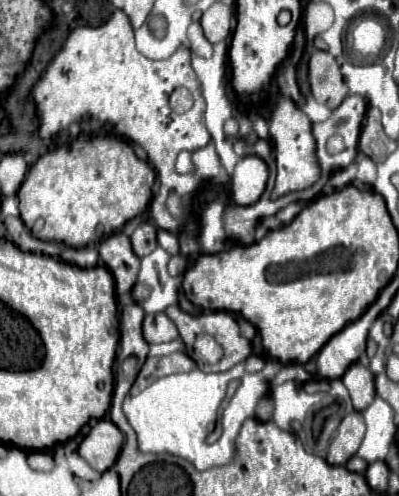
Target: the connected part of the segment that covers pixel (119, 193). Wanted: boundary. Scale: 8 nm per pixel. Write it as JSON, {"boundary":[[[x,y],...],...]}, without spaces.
{"boundary":[[[110,136],[78,138],[68,146],[44,154],[28,172],[24,184],[18,190],[20,218],[38,240],[54,240],[72,248],[84,248],[88,242],[98,240],[98,226],[102,226],[102,234],[108,236],[112,232],[118,232],[128,220],[142,214],[152,198],[154,178],[156,174],[152,172],[148,162],[140,160],[126,142]]]}

